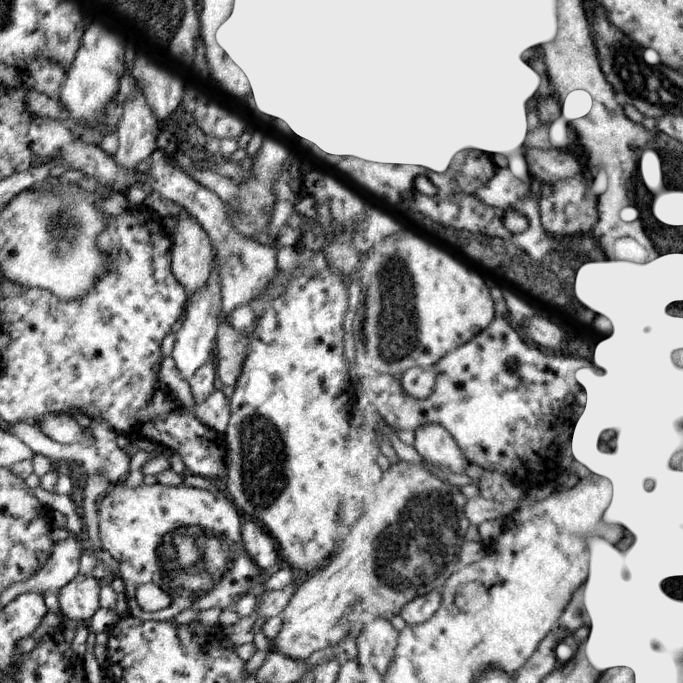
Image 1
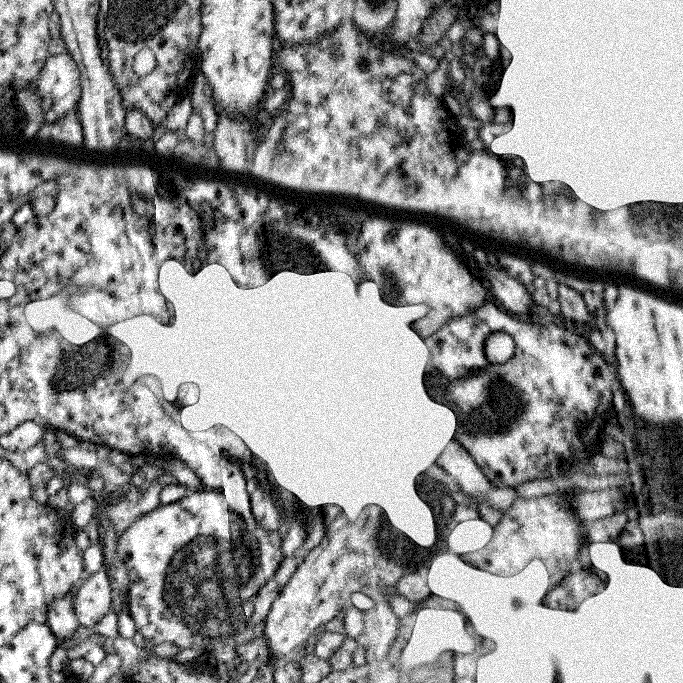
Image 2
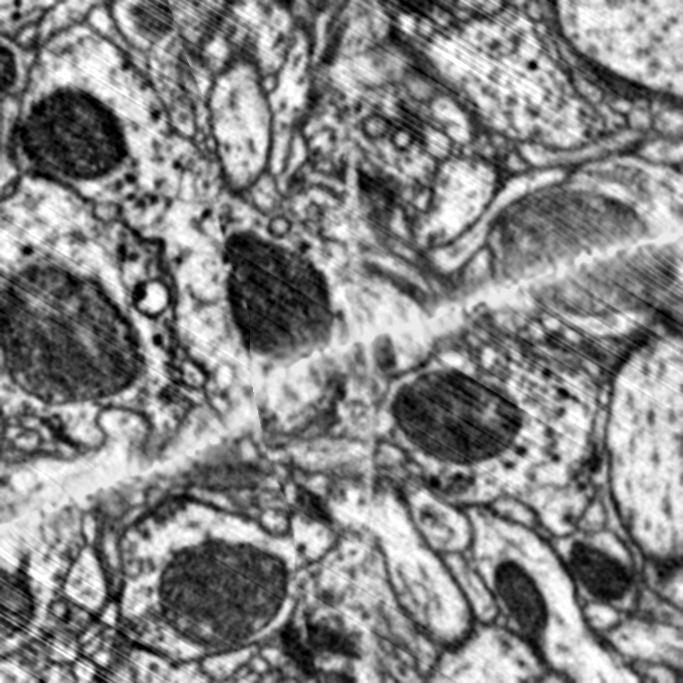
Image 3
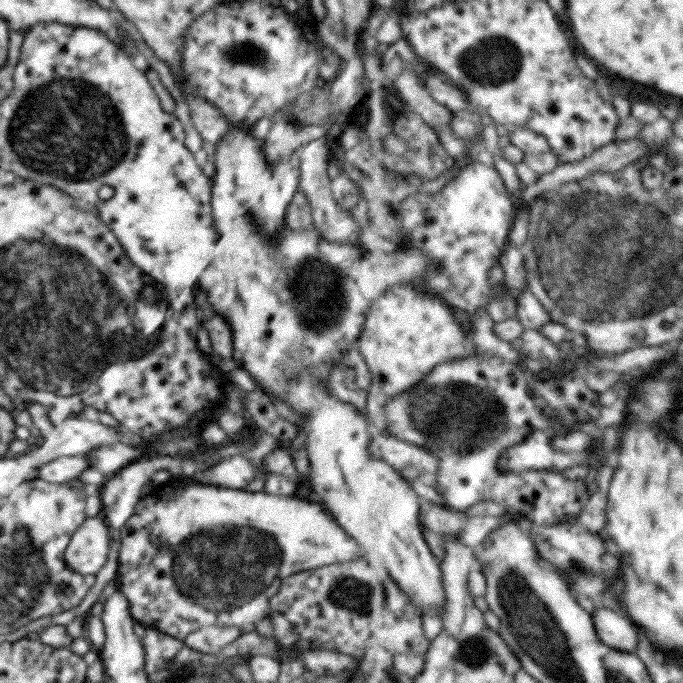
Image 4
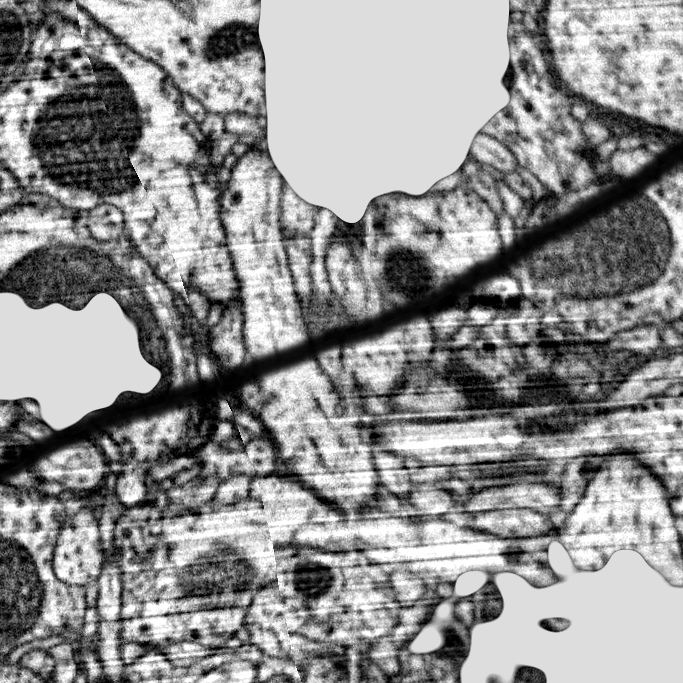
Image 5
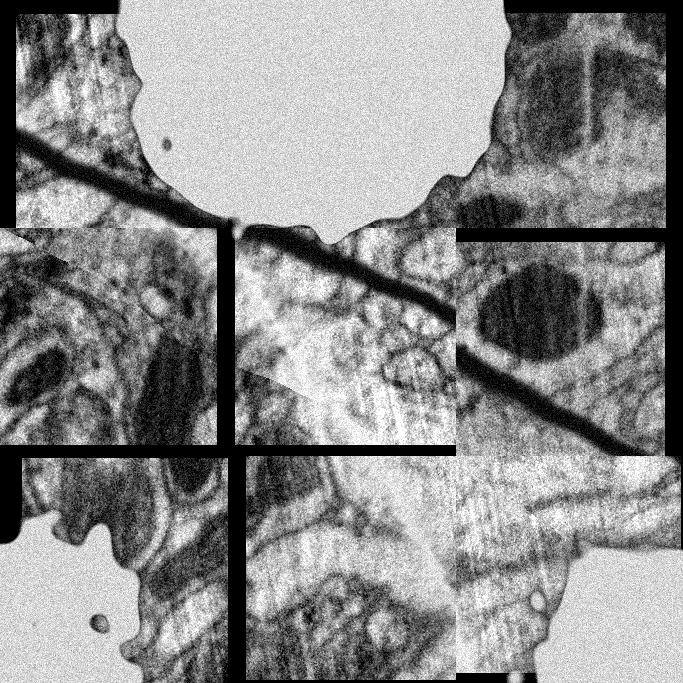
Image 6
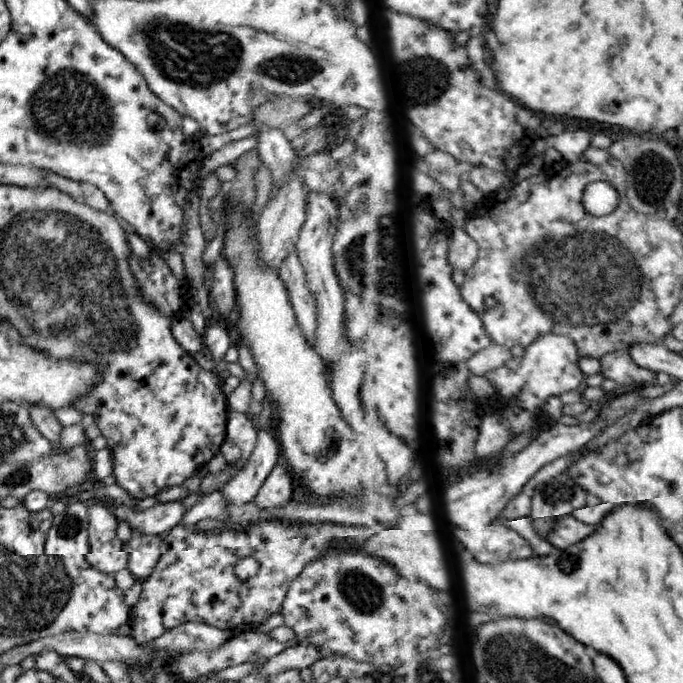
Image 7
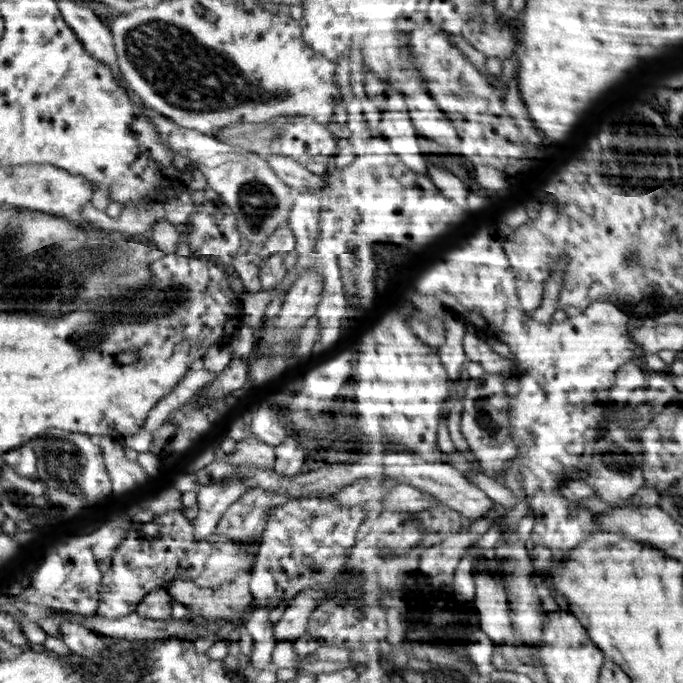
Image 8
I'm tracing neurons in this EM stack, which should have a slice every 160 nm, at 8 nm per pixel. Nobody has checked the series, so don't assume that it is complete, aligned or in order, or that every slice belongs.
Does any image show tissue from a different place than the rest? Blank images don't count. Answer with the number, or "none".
6

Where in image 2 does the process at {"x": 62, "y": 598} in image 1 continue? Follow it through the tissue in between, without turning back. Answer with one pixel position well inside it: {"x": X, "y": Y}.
{"x": 93, "y": 600}

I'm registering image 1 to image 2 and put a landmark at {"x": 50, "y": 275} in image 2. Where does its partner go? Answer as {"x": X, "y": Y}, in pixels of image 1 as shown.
{"x": 42, "y": 258}

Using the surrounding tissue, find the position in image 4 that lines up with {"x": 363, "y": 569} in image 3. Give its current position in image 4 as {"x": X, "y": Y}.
{"x": 369, "y": 573}

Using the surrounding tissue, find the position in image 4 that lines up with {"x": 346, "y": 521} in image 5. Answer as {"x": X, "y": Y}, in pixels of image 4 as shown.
{"x": 370, "y": 537}

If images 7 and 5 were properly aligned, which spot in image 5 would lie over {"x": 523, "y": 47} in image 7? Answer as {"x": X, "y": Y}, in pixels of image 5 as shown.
{"x": 566, "y": 45}

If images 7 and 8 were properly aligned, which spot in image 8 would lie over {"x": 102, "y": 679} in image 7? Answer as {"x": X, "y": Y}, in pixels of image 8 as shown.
{"x": 78, "y": 656}

